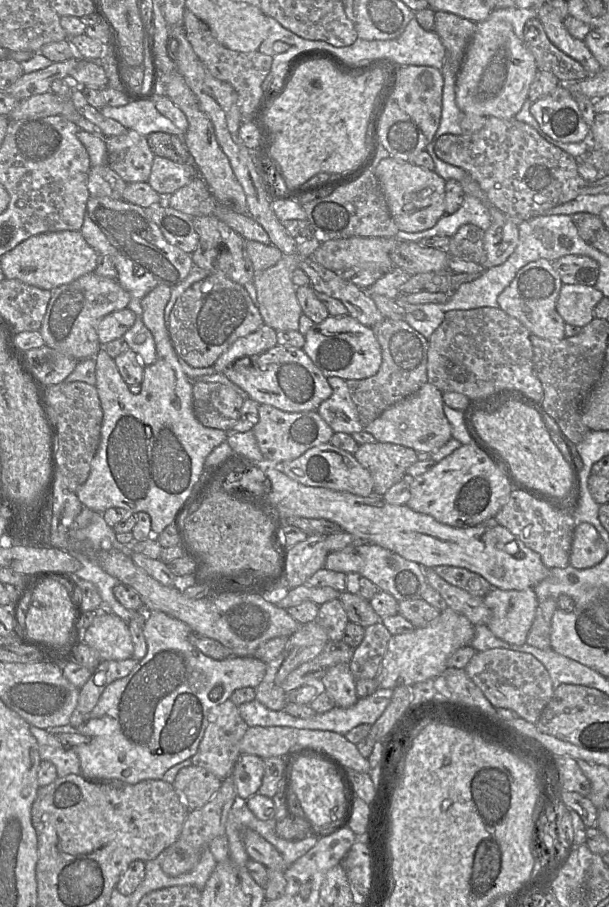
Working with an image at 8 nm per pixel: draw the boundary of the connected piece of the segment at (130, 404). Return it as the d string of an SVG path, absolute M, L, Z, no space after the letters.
M159 284L141 300L142 320L154 337L157 360L144 367L139 394L130 392L115 360L103 348L95 357L95 387L103 411L101 440L91 462L89 477L76 492L83 506L98 513L104 513L109 508L124 508L131 514L148 513L154 536L160 535L168 525L173 524L177 514L192 499L199 478L204 474L206 457L228 438L226 431L206 427L195 416L192 403L193 384L181 367L164 320L165 307L170 297L171 288Z

